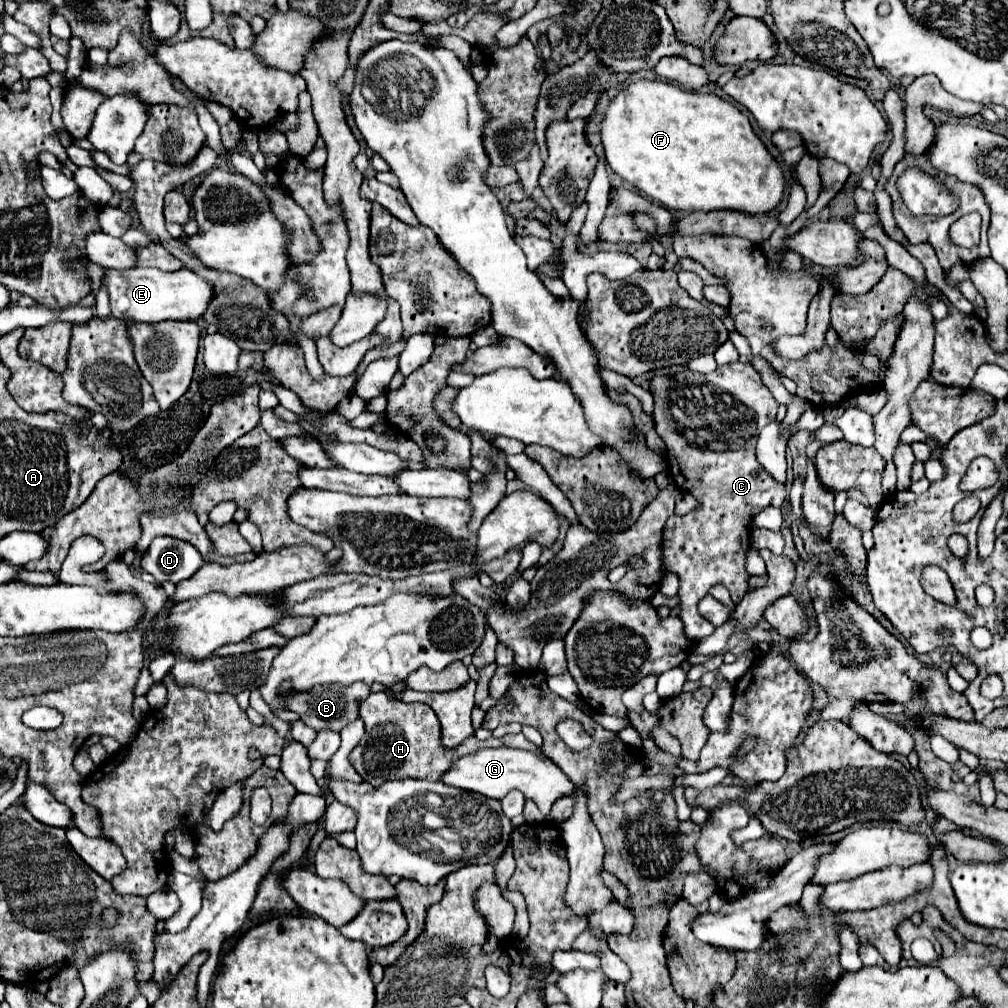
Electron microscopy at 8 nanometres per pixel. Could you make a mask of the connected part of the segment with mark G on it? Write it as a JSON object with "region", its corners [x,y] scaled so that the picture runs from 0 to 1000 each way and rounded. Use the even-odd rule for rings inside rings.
{"region":[[[480,741],[468,749],[460,749],[446,759],[446,763],[437,771],[437,775],[446,781],[470,785],[488,793],[498,793],[506,783],[514,783],[520,787],[522,793],[528,793],[540,809],[546,807],[546,801],[552,793],[567,789],[569,785],[569,777],[556,765],[556,761],[552,761],[552,757],[548,757],[546,753],[538,753],[526,745],[506,741]]]}

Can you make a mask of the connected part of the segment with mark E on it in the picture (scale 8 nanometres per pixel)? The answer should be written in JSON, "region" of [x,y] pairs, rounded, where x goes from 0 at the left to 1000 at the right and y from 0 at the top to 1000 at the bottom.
{"region":[[[101,267],[101,283],[109,295],[109,313],[113,316],[157,320],[167,316],[196,316],[210,297],[210,283],[198,277],[188,267],[159,269],[159,267]]]}

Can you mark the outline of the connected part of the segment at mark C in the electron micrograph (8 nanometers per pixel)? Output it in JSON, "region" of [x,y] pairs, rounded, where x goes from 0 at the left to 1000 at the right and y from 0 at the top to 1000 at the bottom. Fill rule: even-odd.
{"region":[[[732,358],[713,363],[698,373],[697,382],[710,386],[698,386],[694,398],[690,396],[690,386],[679,386],[683,388],[679,396],[659,394],[659,372],[649,374],[645,384],[649,392],[651,430],[661,439],[665,471],[673,485],[685,487],[696,499],[692,507],[679,513],[665,513],[657,529],[657,557],[663,566],[675,572],[673,614],[679,618],[679,630],[685,638],[698,634],[709,625],[690,604],[692,596],[708,580],[720,580],[728,598],[738,592],[742,584],[738,551],[744,543],[744,519],[758,503],[776,501],[782,491],[780,481],[766,475],[750,455],[752,432],[758,422],[770,416],[772,408],[772,400],[754,372],[743,360]],[[716,389],[724,391],[722,400],[714,392]],[[746,408],[749,416],[742,416]]]}

